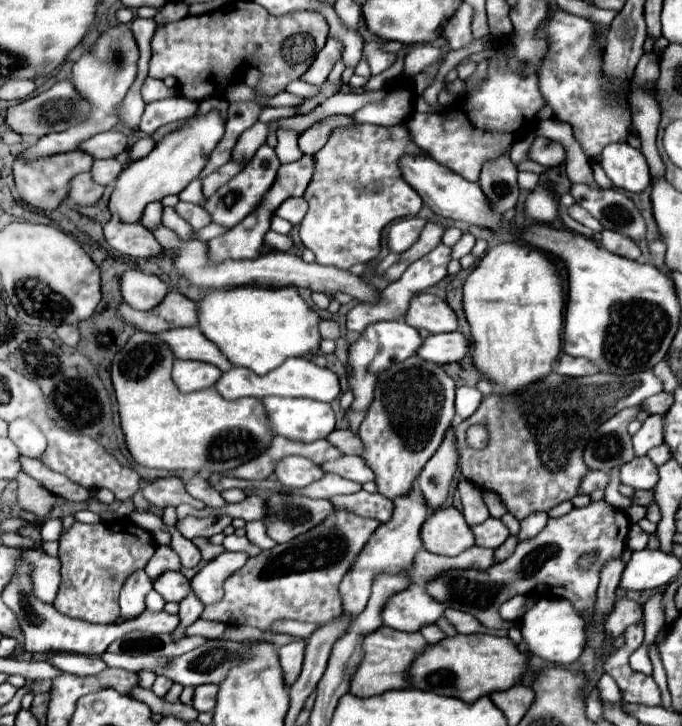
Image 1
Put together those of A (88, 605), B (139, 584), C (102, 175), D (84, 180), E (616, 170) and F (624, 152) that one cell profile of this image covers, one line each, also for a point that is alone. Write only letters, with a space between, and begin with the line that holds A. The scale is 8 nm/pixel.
A
B
C
D
E F

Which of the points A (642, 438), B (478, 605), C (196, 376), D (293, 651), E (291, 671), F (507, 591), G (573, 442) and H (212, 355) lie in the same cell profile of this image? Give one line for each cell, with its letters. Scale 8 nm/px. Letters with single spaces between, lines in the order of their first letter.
A
B F
C
D E
G
H

